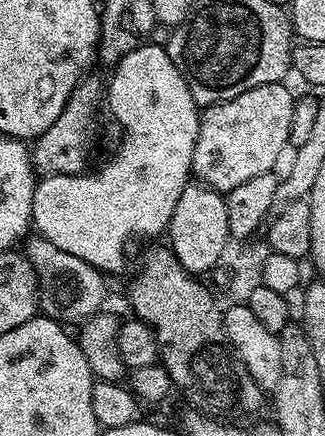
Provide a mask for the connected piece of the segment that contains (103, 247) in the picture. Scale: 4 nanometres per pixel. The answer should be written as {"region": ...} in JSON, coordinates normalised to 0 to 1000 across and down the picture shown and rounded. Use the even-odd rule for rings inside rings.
{"region":[[[449,96],[431,101],[425,110],[403,115],[388,128],[375,128],[369,138],[345,149],[348,177],[338,179],[335,193],[329,183],[329,257],[348,264],[351,280],[372,291],[375,312],[363,317],[360,333],[348,339],[348,351],[314,372],[311,388],[302,394],[265,390],[246,404],[209,404],[206,399],[126,404],[108,427],[98,521],[111,525],[135,550],[157,555],[157,564],[182,564],[182,573],[206,573],[206,583],[231,583],[231,592],[255,592],[255,601],[268,601],[314,628],[382,619],[385,576],[394,573],[397,557],[406,550],[434,550],[443,541],[483,541],[492,532],[498,539],[517,525],[526,509],[526,491],[538,491],[538,472],[551,466],[551,445],[563,445],[569,429],[588,420],[594,356],[600,353],[600,326],[612,317],[618,257],[600,234],[600,225],[588,216],[588,206],[575,197],[575,188],[563,179],[563,170],[551,170],[551,151],[538,151],[538,142],[526,142],[517,108],[495,103],[492,110],[489,103],[471,99]]]}

